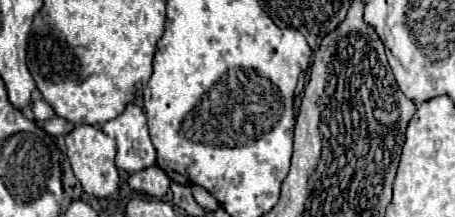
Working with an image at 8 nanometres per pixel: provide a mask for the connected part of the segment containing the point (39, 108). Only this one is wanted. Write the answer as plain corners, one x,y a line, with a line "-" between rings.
33,98
31,110
33,110
33,114
35,114
35,118
37,118
39,122
43,122
43,120
52,118
55,115
51,106
49,106
45,100
41,100
41,98

